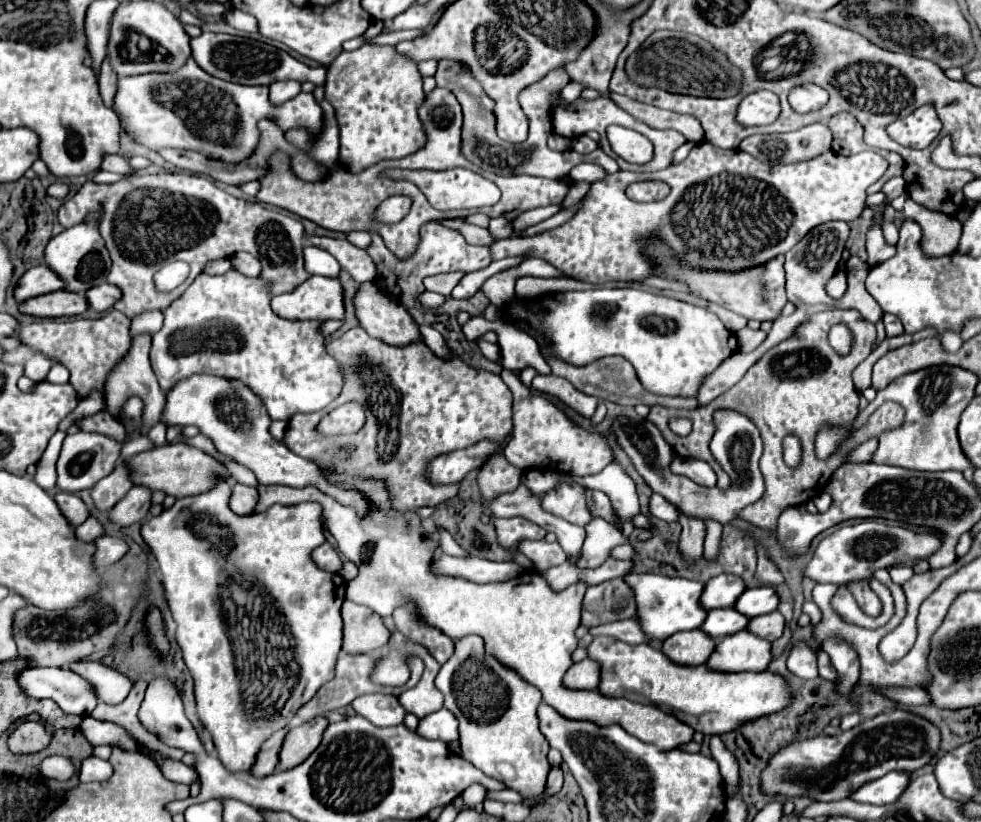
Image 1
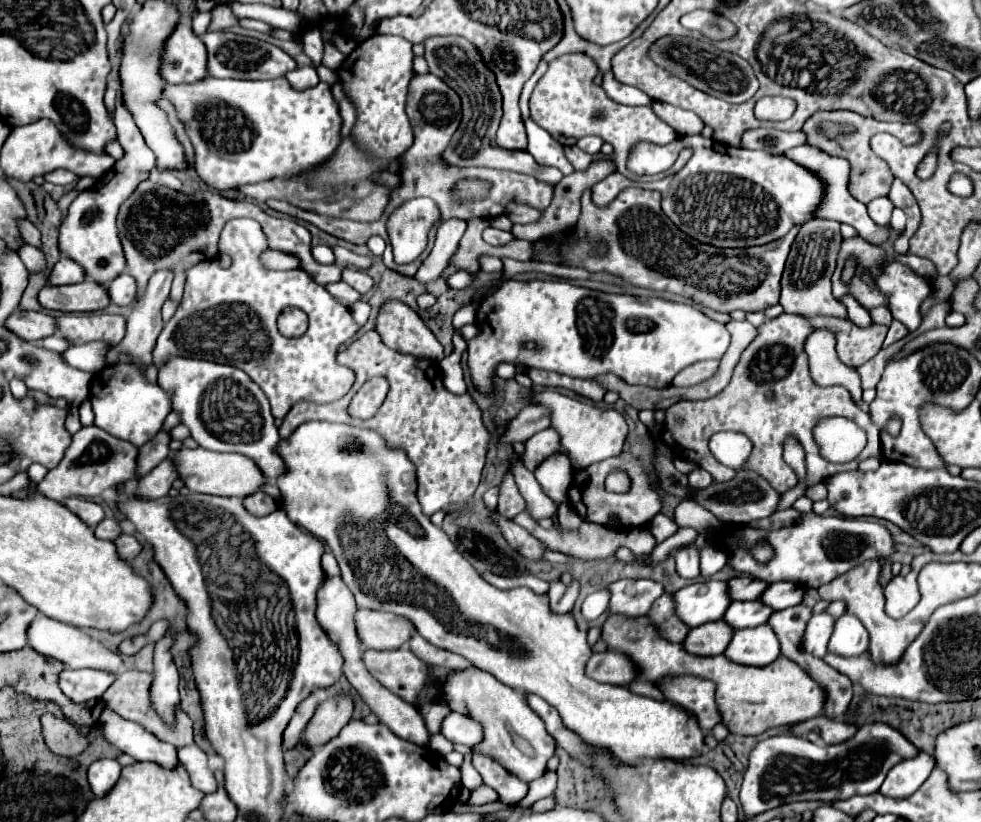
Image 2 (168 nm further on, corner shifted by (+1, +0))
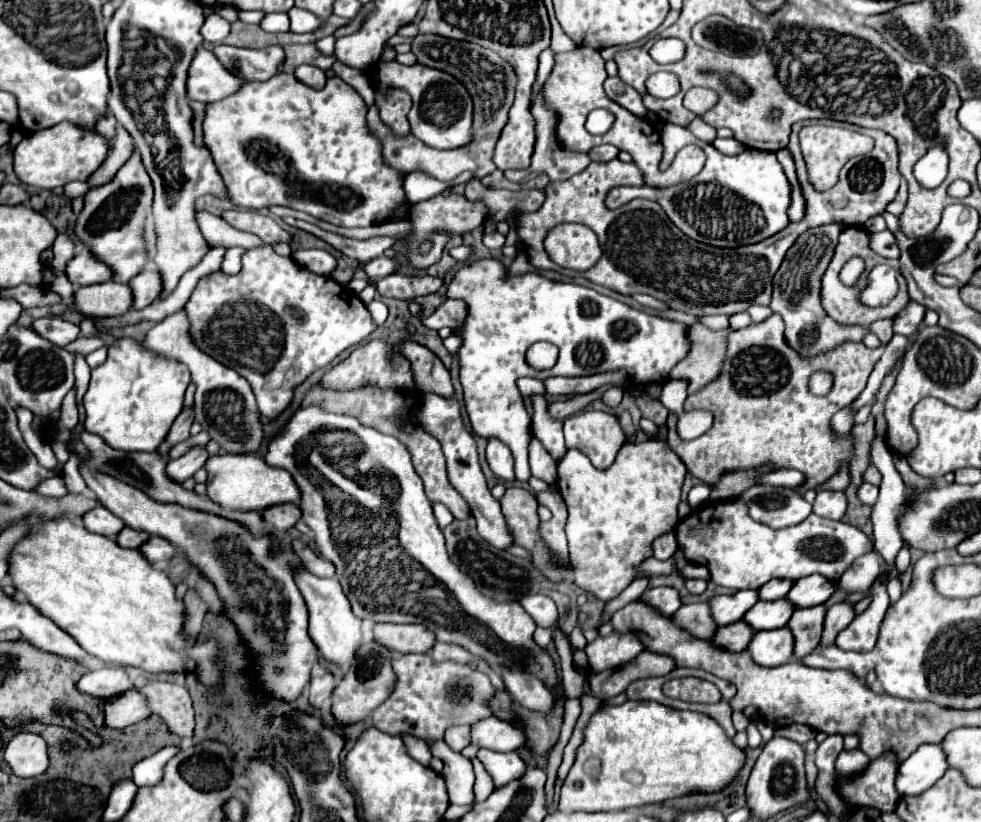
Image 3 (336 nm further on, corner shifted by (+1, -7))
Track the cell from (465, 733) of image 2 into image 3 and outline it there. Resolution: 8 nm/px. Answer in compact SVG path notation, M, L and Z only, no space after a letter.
M496 716L480 720L472 726L472 744L478 744L482 748L492 748L500 752L512 752L522 748L528 742L524 730L512 726L510 722L504 722Z

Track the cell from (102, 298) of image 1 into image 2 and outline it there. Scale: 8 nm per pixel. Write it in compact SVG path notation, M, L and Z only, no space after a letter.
M122 273L106 285L106 293L114 305L132 305L136 297L136 281L128 273Z

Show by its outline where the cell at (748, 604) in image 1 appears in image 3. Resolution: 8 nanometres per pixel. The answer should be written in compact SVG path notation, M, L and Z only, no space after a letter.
M812 574L796 580L792 590L788 592L788 600L792 600L798 608L810 608L824 604L838 590L838 580L826 578L822 574Z

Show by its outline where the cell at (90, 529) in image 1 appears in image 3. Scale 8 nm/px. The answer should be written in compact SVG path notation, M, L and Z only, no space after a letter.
M126 526L126 528L116 536L116 542L120 542L120 546L124 546L124 548L140 548L148 538L150 538L148 532L132 530L132 528Z

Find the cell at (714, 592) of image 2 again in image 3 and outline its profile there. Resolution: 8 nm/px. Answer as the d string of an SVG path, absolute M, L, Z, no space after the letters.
M740 590L730 596L716 596L710 600L712 616L720 626L738 622L758 600L758 590Z

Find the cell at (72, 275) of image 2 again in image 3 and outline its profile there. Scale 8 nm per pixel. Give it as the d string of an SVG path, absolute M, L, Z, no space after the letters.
M84 248L80 254L76 254L68 266L66 266L66 276L74 286L88 286L88 284L98 284L98 282L108 282L114 278L114 272L108 264L100 262L90 248Z

